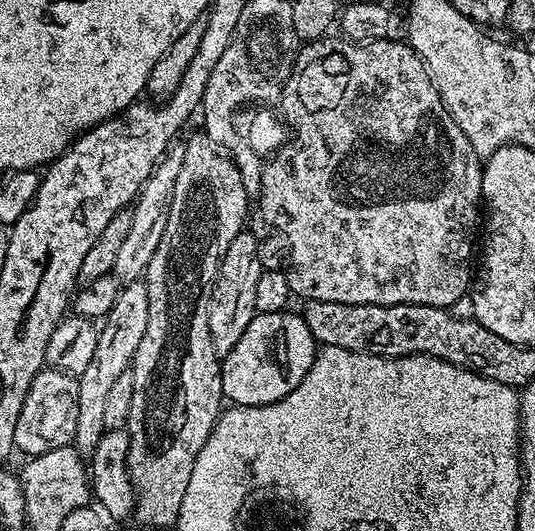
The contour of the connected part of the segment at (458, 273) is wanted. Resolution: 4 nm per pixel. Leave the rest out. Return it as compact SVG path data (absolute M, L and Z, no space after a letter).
M324 37L313 41L312 43L303 43L300 46L296 56L295 64L291 70L291 75L287 78L286 85L283 86L283 94L279 96L277 103L281 108L283 106L283 119L291 126L291 140L284 142L279 150L274 152L262 164L259 172L259 189L257 198L259 198L259 211L263 214L263 219L271 227L276 227L281 234L287 238L287 243L291 246L291 267L286 268L287 280L291 286L292 296L298 297L300 300L316 299L317 301L337 301L345 305L405 305L412 303L413 305L429 305L430 307L454 308L454 303L468 291L473 283L473 255L471 259L471 246L477 243L477 228L481 223L481 200L483 198L483 163L481 157L473 149L473 145L469 145L469 137L465 137L465 133L461 133L461 129L457 125L457 121L453 121L453 117L445 109L445 105L441 101L441 97L437 93L437 89L433 85L433 81L429 77L429 73L425 69L425 65L421 61L421 57L417 57L417 53L411 48L410 43L400 41L398 43L394 37L386 39L372 39L366 43L352 43L349 39L342 37Z

